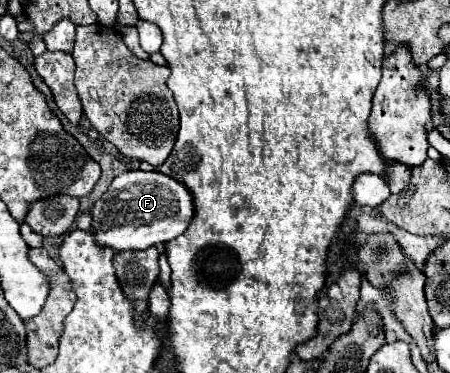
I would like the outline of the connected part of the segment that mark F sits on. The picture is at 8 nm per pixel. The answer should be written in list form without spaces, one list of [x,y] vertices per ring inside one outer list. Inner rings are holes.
[[[126,171],[110,183],[90,213],[90,229],[98,247],[110,247],[114,251],[140,251],[182,235],[194,217],[194,205],[190,191],[186,191],[182,183],[176,183],[158,171]]]

